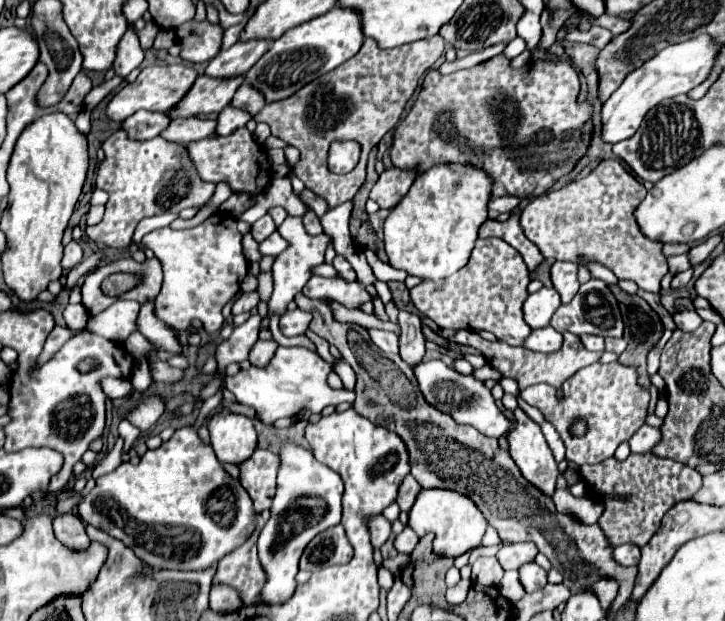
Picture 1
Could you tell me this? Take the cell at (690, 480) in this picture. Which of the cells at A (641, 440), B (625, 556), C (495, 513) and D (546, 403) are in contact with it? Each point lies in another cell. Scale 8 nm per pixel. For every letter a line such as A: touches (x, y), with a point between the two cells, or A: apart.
A: touches (641, 453)
B: touches (629, 542)
C: touches (605, 534)
D: touches (596, 463)

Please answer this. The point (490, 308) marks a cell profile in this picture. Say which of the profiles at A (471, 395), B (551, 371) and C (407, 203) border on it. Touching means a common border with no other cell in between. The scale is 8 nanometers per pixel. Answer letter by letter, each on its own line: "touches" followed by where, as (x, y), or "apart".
A: apart
B: touches (509, 344)
C: touches (458, 270)

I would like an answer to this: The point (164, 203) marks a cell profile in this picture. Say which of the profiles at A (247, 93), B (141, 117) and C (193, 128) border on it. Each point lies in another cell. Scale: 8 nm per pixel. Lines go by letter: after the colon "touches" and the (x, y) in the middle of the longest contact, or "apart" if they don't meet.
A: apart
B: touches (138, 138)
C: touches (172, 141)

